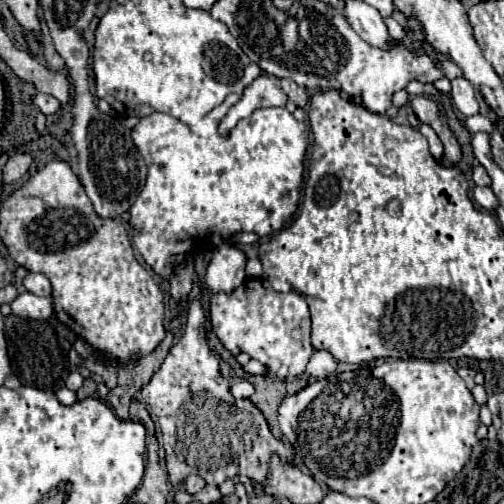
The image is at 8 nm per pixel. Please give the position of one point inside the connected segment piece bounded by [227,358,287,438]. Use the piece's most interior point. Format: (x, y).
(269, 392)

